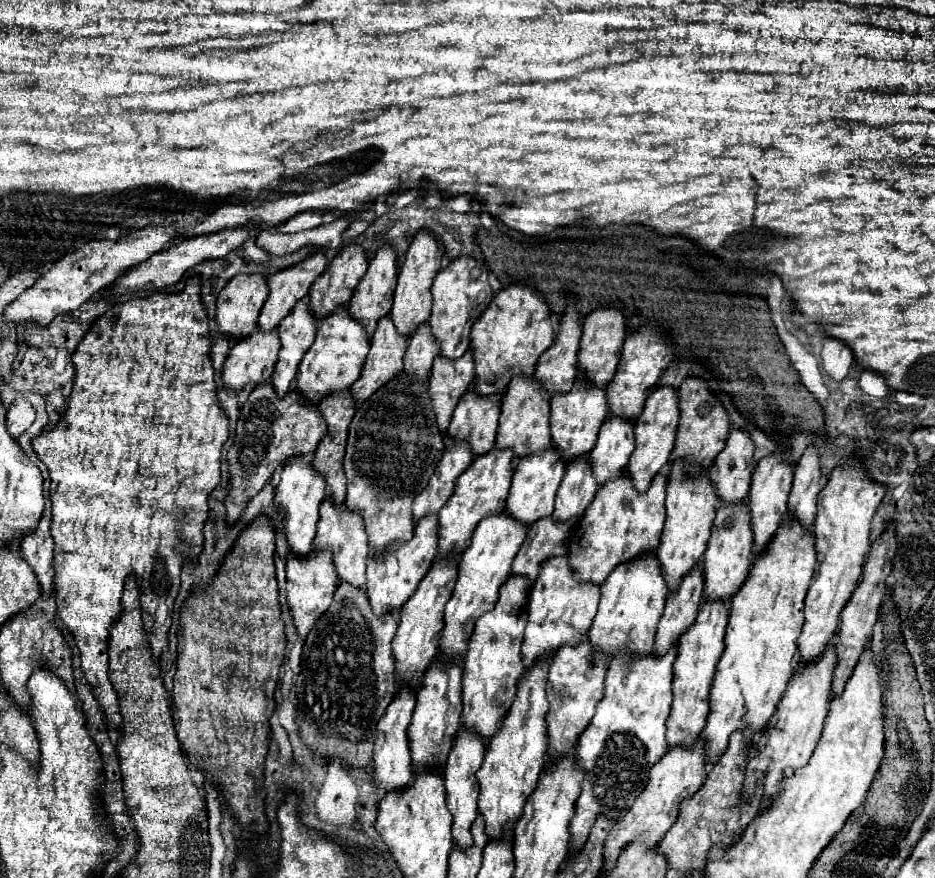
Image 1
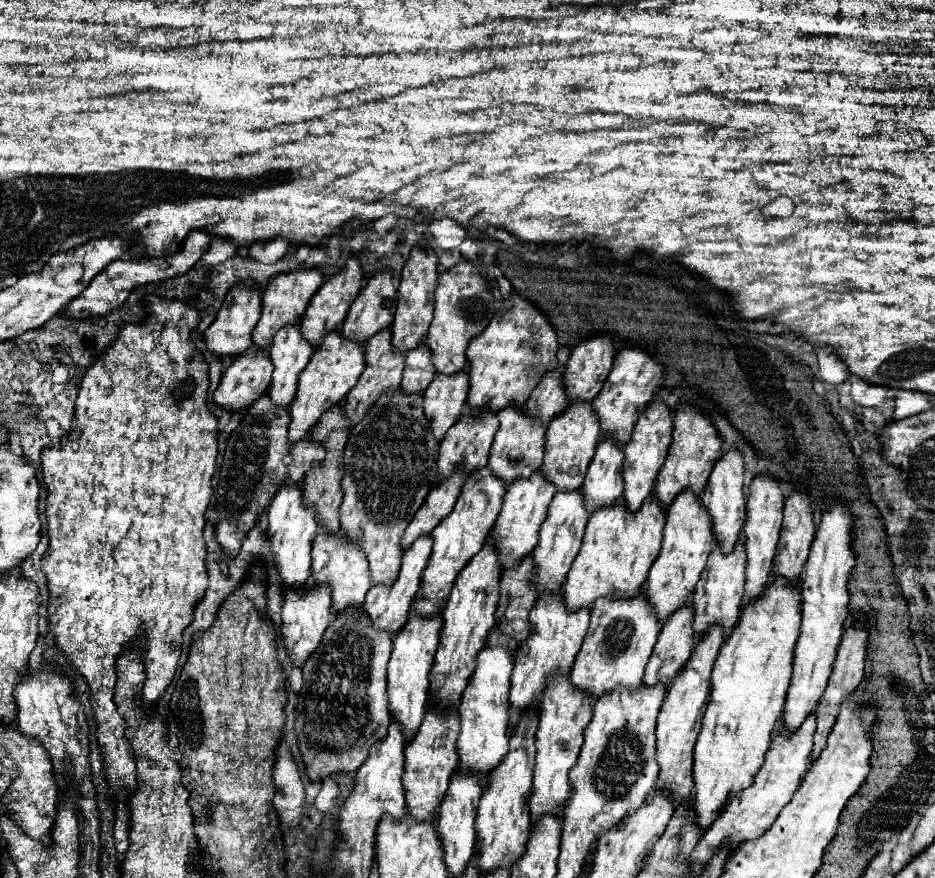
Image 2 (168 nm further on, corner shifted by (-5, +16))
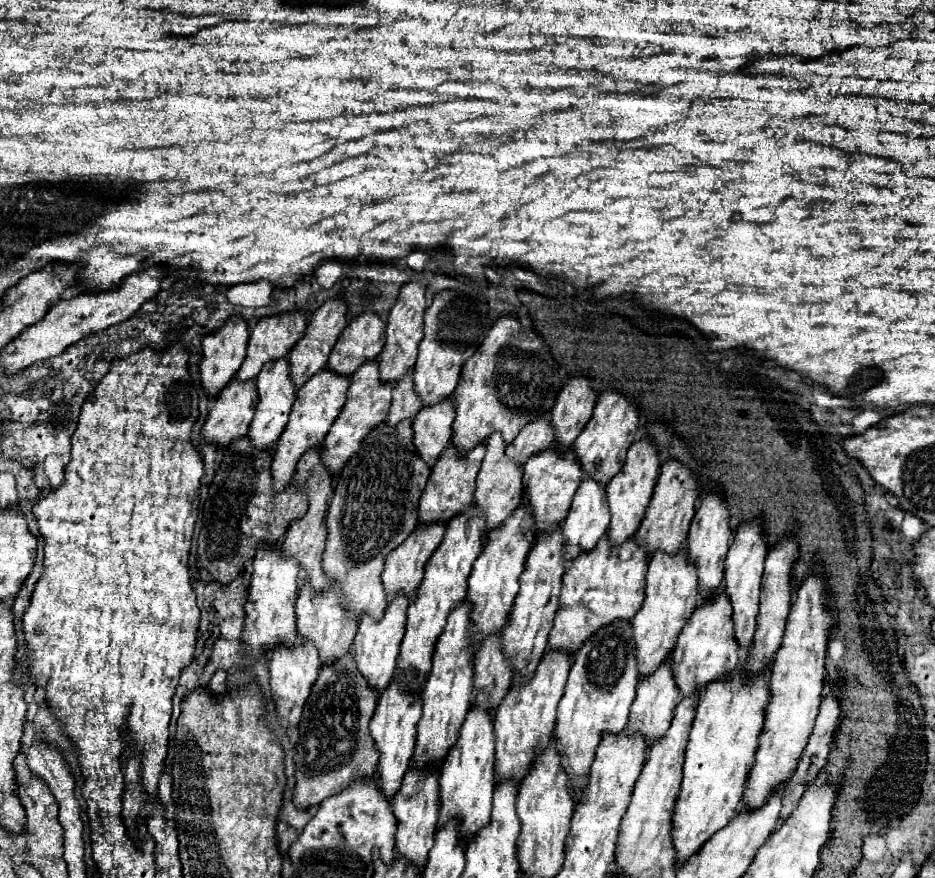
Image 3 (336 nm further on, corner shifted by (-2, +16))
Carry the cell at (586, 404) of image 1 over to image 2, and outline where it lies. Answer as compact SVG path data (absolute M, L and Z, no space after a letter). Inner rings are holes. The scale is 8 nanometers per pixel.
M571 404L567 412L553 418L551 424L547 426L545 456L543 456L543 464L539 468L539 470L543 470L541 474L545 476L545 480L555 484L555 488L559 492L571 492L571 490L579 488L599 440L601 440L601 428L599 428L599 422L595 418L591 404Z

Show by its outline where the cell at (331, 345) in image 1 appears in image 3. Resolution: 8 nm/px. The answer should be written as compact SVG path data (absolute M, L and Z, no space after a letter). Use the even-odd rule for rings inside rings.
M322 368L320 372L316 372L316 376L312 376L298 392L296 392L296 402L292 406L290 412L290 420L282 432L282 436L276 442L276 450L274 450L274 462L272 462L272 476L274 476L274 490L282 492L284 484L288 484L292 480L292 474L296 470L296 464L300 460L300 456L312 448L312 446L320 446L324 436L328 434L334 418L338 416L338 412L342 410L344 402L346 402L346 392L350 388L350 376L332 372L330 368Z

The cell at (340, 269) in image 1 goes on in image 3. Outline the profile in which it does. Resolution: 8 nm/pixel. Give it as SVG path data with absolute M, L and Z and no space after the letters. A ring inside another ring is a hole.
M340 296L328 298L318 310L312 312L304 336L296 342L296 346L288 354L290 366L292 366L292 378L294 378L296 388L300 388L310 376L314 376L318 370L322 370L326 366L328 354L330 354L334 342L338 340L340 332L346 326L346 314L348 314L348 308L344 308L344 300L340 300Z

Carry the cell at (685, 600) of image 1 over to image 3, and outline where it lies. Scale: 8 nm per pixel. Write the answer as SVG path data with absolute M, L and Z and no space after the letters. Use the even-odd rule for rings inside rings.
M668 660L656 668L652 676L644 676L638 682L636 688L636 700L630 708L630 720L628 720L628 732L640 732L646 736L646 740L656 740L658 736L664 736L664 732L670 728L670 720L674 714L674 708L680 700L680 692L676 692L676 684L672 684L672 668L668 668Z

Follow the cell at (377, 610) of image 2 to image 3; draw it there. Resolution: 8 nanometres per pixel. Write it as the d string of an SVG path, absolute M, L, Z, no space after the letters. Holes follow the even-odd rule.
M396 594L396 598L388 604L388 608L380 620L372 620L372 616L360 618L360 628L354 638L352 650L356 654L358 670L364 674L364 678L368 678L370 686L376 692L382 692L396 672L396 660L400 654L400 644L402 644L404 626L406 626L406 608L408 608L406 594Z

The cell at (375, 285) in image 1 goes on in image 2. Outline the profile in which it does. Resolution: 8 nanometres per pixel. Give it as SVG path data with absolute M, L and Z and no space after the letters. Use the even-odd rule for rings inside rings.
M375 276L375 280L367 280L367 286L359 292L351 310L341 324L341 336L365 344L371 336L385 330L393 322L393 314L397 308L397 288L393 284L393 276Z

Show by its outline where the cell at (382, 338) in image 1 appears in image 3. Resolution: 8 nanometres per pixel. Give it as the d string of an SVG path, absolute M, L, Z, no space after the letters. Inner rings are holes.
M368 360L364 362L354 374L352 374L352 384L348 388L348 400L344 404L344 408L340 410L338 418L334 420L326 440L324 440L324 448L322 448L322 462L328 470L332 470L332 474L338 474L344 464L348 462L348 458L358 452L362 438L380 422L386 420L388 416L388 408L390 408L390 390L392 384L380 380L380 370L378 370L378 360Z

